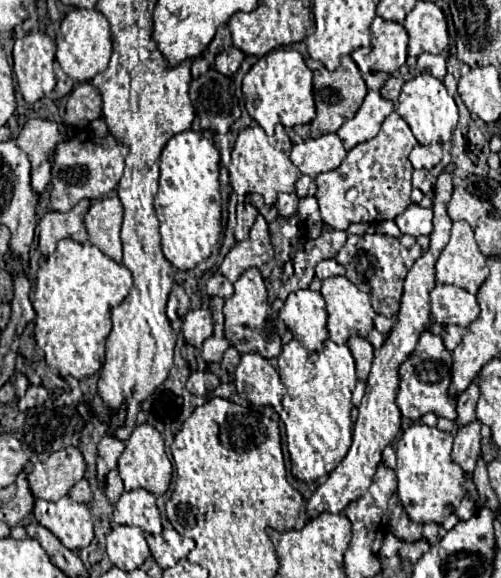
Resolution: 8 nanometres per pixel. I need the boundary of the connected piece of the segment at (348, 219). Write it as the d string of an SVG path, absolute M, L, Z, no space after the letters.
M391 112L379 134L373 140L357 144L347 152L339 168L319 174L317 182L317 202L321 208L321 218L325 224L337 230L347 230L353 222L379 224L383 220L395 220L411 204L411 174L413 166L409 162L409 152L417 144L409 124Z

